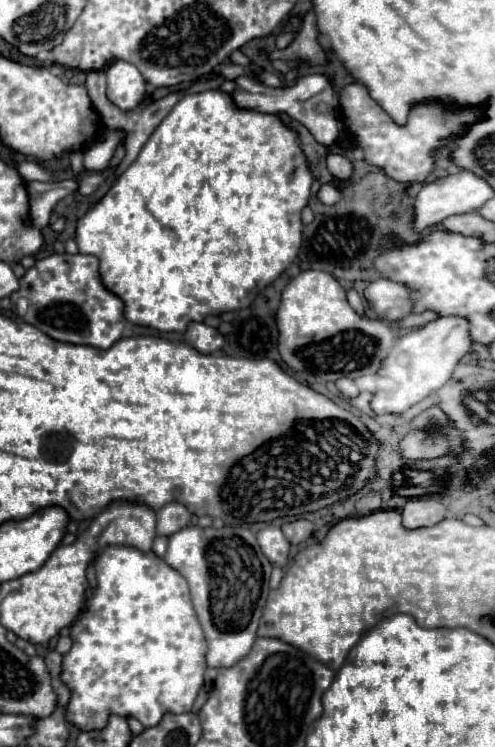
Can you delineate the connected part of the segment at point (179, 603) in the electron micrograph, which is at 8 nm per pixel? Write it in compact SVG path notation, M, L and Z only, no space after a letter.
M108 546L100 558L96 558L94 562L94 570L96 570L96 578L98 578L98 588L96 592L92 590L86 590L86 614L82 620L78 620L74 626L72 626L72 638L74 638L74 646L68 654L64 654L64 684L72 690L72 696L70 696L70 702L68 702L68 720L72 724L76 724L80 730L94 730L94 728L104 728L104 722L108 718L108 714L120 714L120 716L136 716L144 728L148 726L156 726L156 722L160 722L160 718L170 710L174 714L180 714L184 710L190 710L192 708L192 702L198 694L198 690L202 688L204 684L204 670L206 670L206 660L204 660L204 654L206 654L206 640L204 640L204 634L202 634L202 626L196 618L196 612L192 608L192 602L190 602L190 592L188 592L188 584L186 580L176 572L172 570L162 558L154 556L152 552L144 554L136 548L126 548L126 546Z

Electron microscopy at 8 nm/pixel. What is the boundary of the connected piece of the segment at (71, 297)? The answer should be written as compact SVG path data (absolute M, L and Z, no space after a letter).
M52 254L42 260L38 260L32 268L26 270L26 274L20 278L20 290L16 296L28 298L30 306L24 316L24 322L30 326L36 326L50 338L56 338L60 342L72 342L72 344L88 344L96 348L108 348L112 342L116 342L122 336L122 330L126 326L124 320L124 304L118 296L108 292L98 274L98 258L86 256L86 254Z

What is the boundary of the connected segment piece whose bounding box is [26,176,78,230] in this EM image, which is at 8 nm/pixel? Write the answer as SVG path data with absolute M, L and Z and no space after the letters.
M70 176L66 180L58 182L28 182L28 222L32 228L44 228L48 226L52 208L66 198L68 194L78 190L78 178Z

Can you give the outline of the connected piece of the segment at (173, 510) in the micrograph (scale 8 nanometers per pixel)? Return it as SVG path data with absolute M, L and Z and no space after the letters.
M166 504L156 512L156 534L158 536L172 536L176 534L176 530L182 530L184 526L188 526L190 522L190 512L178 504Z

